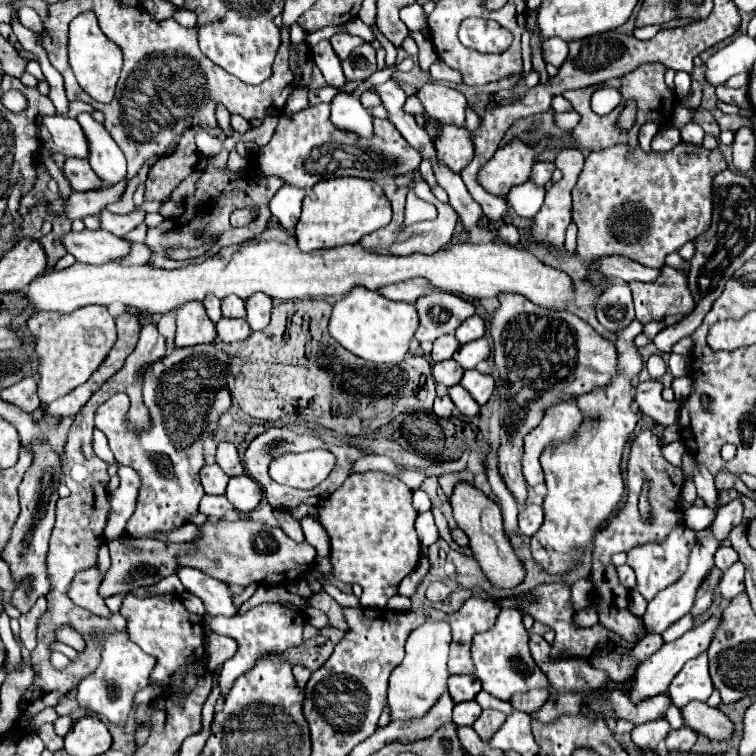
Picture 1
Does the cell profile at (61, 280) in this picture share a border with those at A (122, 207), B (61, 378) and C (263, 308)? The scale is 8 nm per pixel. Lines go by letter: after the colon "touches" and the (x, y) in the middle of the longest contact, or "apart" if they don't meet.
A: apart
B: touches (72, 310)
C: touches (259, 292)

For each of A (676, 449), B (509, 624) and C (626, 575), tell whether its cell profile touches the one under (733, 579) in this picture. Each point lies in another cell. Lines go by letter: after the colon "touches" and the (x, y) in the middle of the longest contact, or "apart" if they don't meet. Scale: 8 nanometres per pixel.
A: apart
B: apart
C: apart

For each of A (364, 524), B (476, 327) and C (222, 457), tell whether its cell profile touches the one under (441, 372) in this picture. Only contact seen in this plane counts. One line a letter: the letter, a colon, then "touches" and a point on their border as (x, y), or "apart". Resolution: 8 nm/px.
A: apart
B: apart
C: apart

